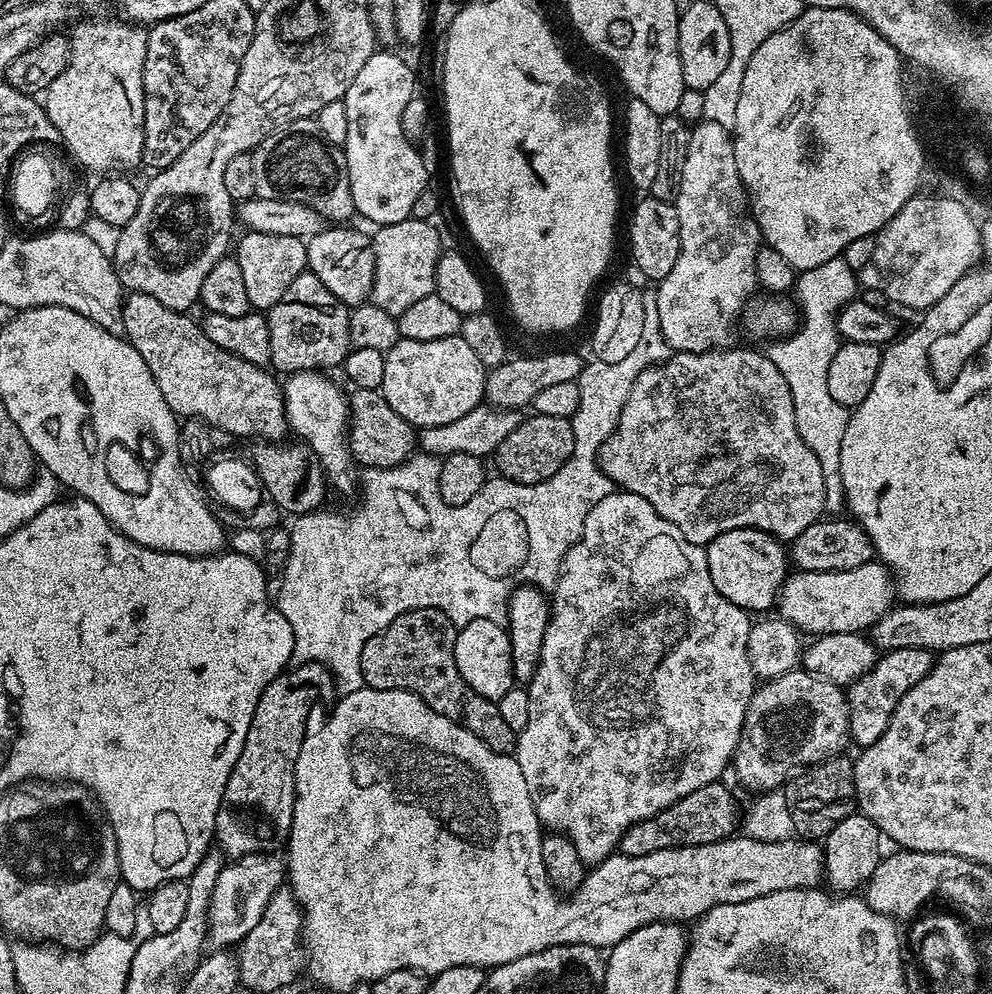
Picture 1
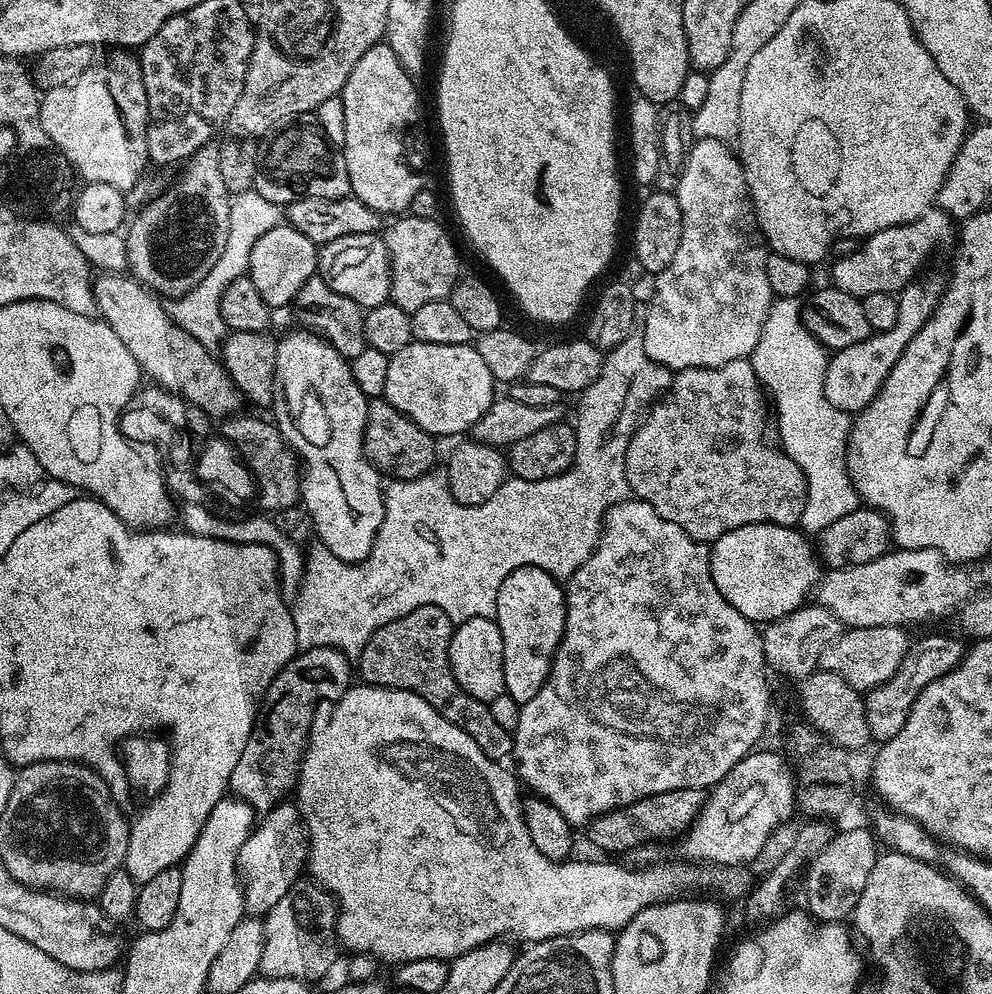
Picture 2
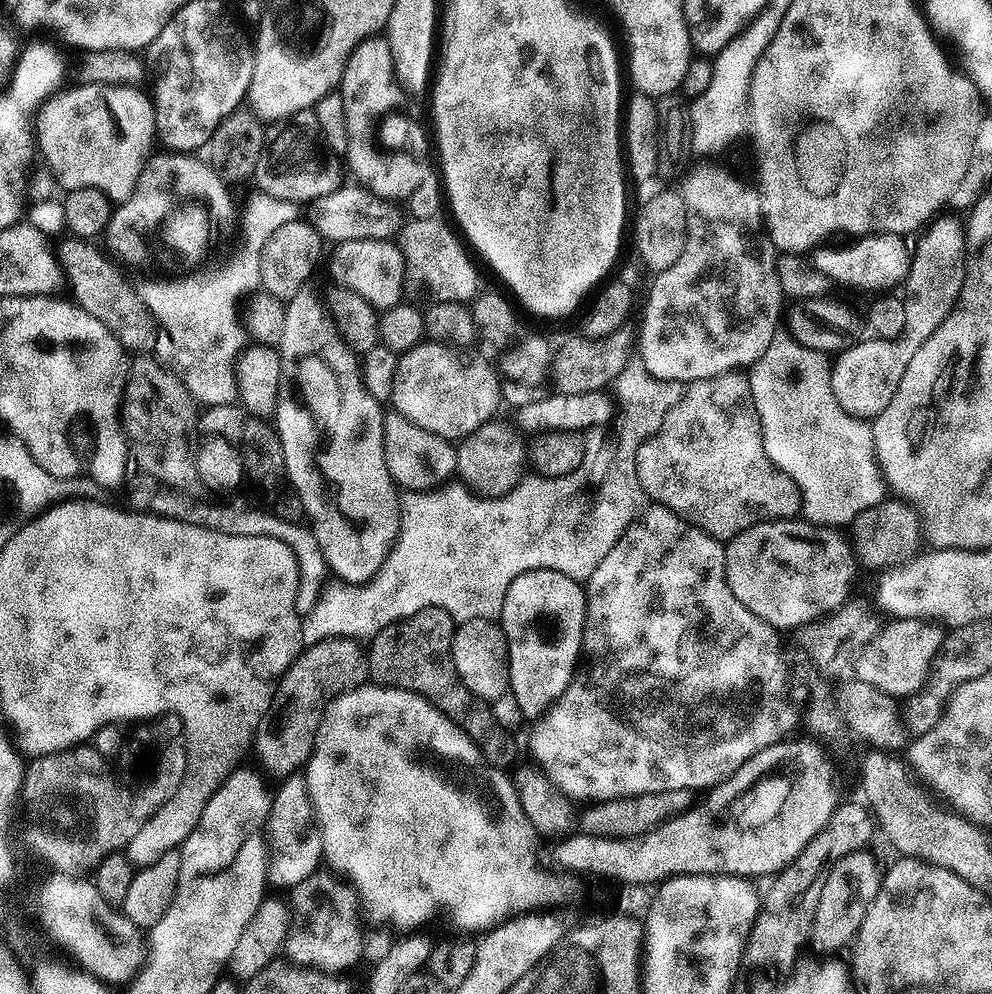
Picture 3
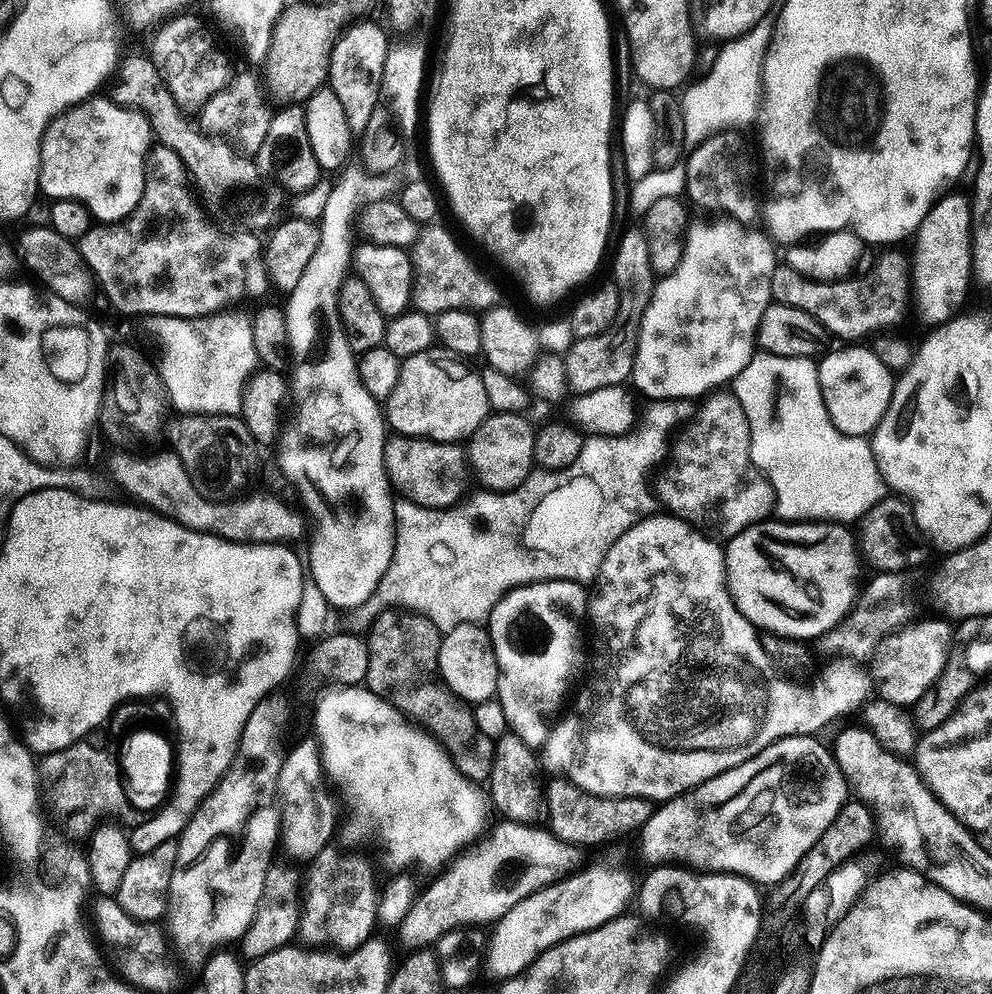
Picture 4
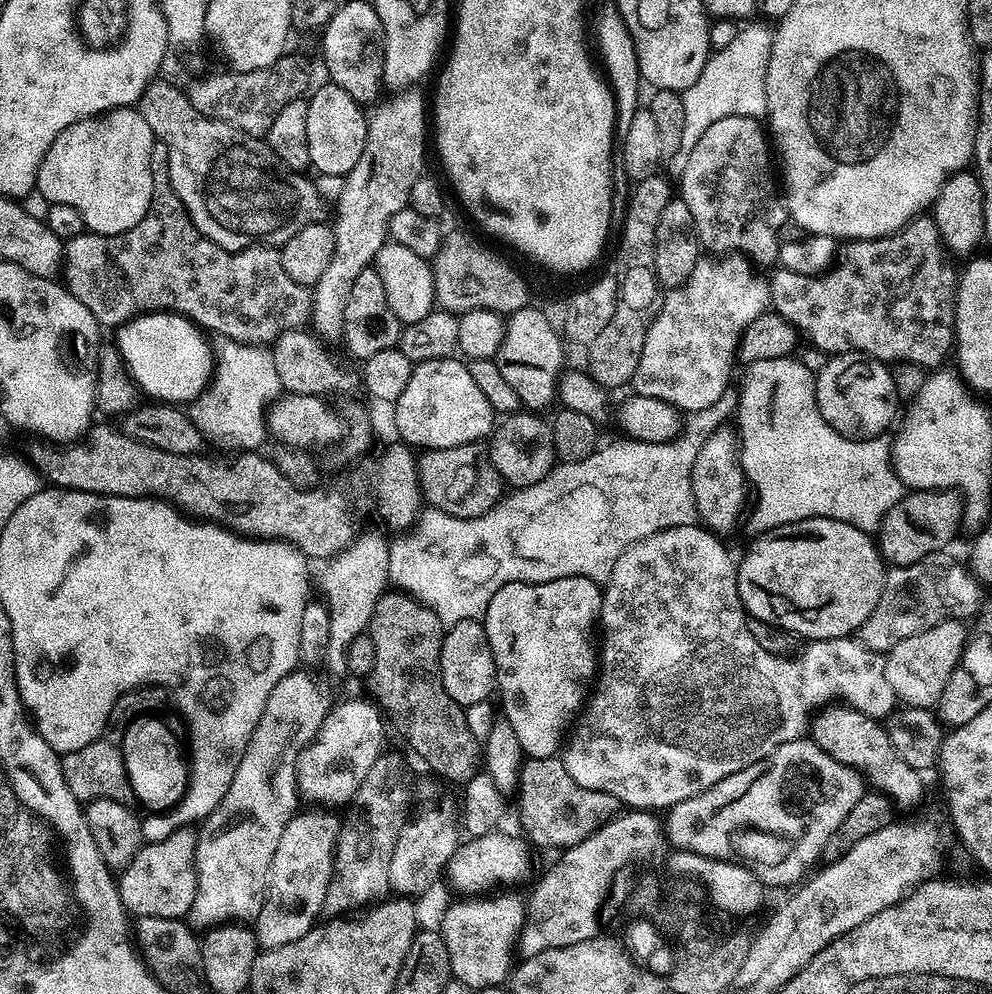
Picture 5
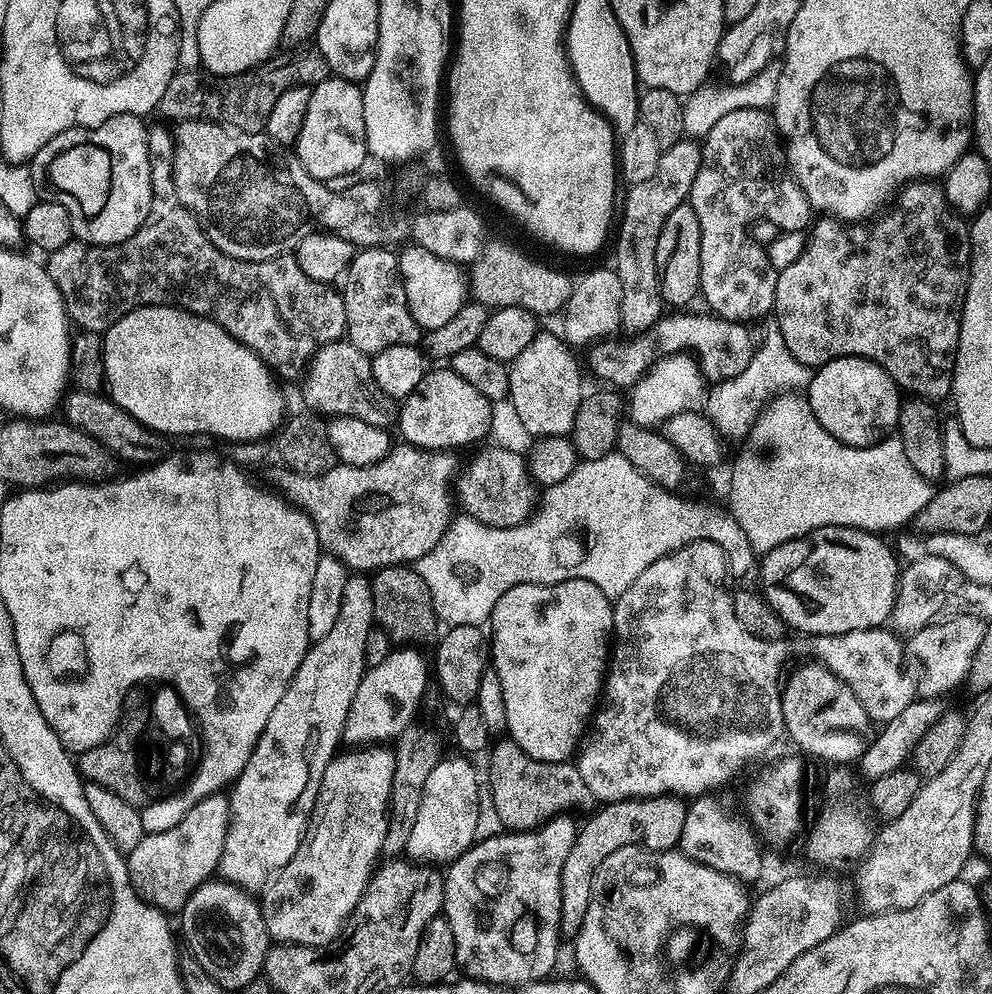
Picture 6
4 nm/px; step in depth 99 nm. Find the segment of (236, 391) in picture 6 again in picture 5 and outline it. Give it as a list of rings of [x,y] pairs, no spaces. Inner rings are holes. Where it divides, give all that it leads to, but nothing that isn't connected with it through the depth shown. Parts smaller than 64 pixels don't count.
[[[149,312],[127,320],[115,332],[119,359],[133,385],[148,395],[145,397],[171,406],[184,406],[205,393],[214,376],[214,348],[208,345],[209,337],[187,316]]]

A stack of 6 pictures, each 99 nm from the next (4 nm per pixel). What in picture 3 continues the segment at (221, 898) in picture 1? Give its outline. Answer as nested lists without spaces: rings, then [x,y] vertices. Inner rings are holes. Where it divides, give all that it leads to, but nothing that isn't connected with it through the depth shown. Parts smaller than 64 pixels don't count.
[[[303,775],[285,776],[279,784],[280,789],[272,792],[272,805],[266,825],[266,840],[270,845],[268,884],[290,890],[298,882],[302,882],[302,878],[310,878],[310,874],[321,867],[324,847]]]

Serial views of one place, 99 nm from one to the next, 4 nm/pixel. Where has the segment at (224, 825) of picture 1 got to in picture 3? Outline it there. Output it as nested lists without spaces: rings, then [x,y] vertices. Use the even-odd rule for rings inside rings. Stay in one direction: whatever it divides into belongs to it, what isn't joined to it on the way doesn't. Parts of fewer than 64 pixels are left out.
[[[335,636],[307,645],[280,677],[270,710],[256,728],[254,753],[264,766],[263,771],[273,772],[276,778],[297,773],[312,756],[326,702],[369,680],[368,654],[357,641]]]

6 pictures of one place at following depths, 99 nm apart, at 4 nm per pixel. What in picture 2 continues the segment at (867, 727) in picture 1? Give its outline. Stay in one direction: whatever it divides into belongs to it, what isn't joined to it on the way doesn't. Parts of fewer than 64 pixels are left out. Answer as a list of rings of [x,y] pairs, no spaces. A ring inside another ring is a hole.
[[[959,635],[956,636],[946,636],[938,644],[929,644],[926,640],[920,640],[916,644],[915,641],[909,647],[906,658],[902,658],[902,666],[898,666],[895,674],[876,688],[871,688],[864,696],[868,735],[873,741],[883,742],[894,738],[894,734],[898,734],[898,730],[906,726],[906,718],[918,694],[922,694],[922,690],[926,690],[930,682],[942,678],[942,674],[948,674],[964,659],[966,644],[963,642],[965,641]]]

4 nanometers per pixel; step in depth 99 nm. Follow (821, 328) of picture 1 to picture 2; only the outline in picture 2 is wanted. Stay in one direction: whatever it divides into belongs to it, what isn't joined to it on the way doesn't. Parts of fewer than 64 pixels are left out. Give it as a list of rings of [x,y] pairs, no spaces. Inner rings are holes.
[[[794,296],[773,299],[770,314],[766,314],[766,322],[762,326],[762,338],[758,338],[758,346],[754,346],[750,359],[756,379],[764,389],[767,399],[774,405],[774,424],[776,420],[776,432],[780,435],[779,447],[800,467],[808,483],[806,502],[799,523],[799,527],[808,534],[819,534],[826,530],[826,526],[830,526],[830,522],[838,522],[838,518],[850,514],[862,504],[860,495],[852,485],[852,475],[848,473],[850,416],[849,413],[830,406],[824,389],[829,355],[829,349],[818,343],[814,334],[806,330],[801,301]]]

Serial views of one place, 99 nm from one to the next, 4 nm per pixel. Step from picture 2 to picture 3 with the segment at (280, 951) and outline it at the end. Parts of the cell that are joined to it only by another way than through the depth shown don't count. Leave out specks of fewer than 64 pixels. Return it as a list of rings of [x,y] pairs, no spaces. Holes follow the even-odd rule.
[[[317,870],[314,874],[310,874],[310,878],[302,878],[302,882],[298,882],[290,889],[290,923],[288,926],[288,936],[284,940],[283,951],[288,952],[287,959],[293,964],[303,964],[316,968],[320,972],[335,972],[337,974],[347,973],[347,968],[352,968],[356,963],[361,963],[363,957],[363,940],[365,929],[360,928],[360,916],[362,917],[362,905],[359,896],[356,894],[355,888],[348,883],[347,879],[341,878],[337,873],[331,870]]]

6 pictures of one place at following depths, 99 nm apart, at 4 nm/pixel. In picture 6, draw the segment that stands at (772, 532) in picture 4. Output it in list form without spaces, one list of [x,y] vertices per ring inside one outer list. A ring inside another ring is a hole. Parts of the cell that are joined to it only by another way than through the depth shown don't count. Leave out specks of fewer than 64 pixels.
[[[826,526],[814,530],[810,534],[800,536],[797,540],[790,542],[782,542],[782,546],[778,546],[774,550],[763,553],[761,562],[758,564],[758,572],[760,568],[760,585],[759,591],[762,593],[764,601],[784,619],[785,625],[789,629],[797,628],[798,631],[804,632],[808,636],[829,636],[830,634],[846,634],[854,630],[866,630],[867,628],[883,628],[889,623],[892,607],[894,606],[894,598],[896,597],[896,584],[900,581],[902,571],[901,565],[896,565],[897,553],[888,549],[887,539],[881,538],[874,532],[863,532],[857,528],[843,528],[842,526]]]

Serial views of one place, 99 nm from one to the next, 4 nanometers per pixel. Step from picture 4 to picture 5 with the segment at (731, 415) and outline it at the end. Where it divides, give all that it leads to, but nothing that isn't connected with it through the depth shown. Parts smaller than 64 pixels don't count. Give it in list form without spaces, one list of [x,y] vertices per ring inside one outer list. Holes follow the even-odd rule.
[[[725,426],[704,443],[698,454],[698,462],[694,462],[692,489],[694,490],[694,502],[699,521],[706,528],[718,534],[730,531],[739,520],[741,523],[742,513],[746,508],[744,488],[746,492],[744,471],[740,466],[738,436],[731,427]]]

